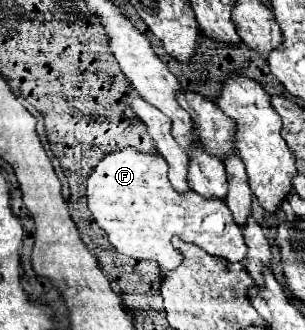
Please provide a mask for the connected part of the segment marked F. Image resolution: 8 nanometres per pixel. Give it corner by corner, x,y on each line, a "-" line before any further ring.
122,149
116,153
106,155
98,167
94,169
94,173
88,177
88,209
94,217
94,221
98,223
98,227
106,233
108,241
116,247
116,251
120,251
122,255
134,257
134,259
150,259
156,261
162,269
170,271
180,263
180,253
176,253
176,249
172,247
170,239
174,235
178,235
182,241
194,243
202,249
206,249
206,253
226,259
230,263
240,263
244,259
248,259
246,255
246,243
242,237
240,227
232,221
232,215
228,213
228,207
224,201
204,201
198,193
176,193
168,181
168,165
160,155
144,155
136,149

